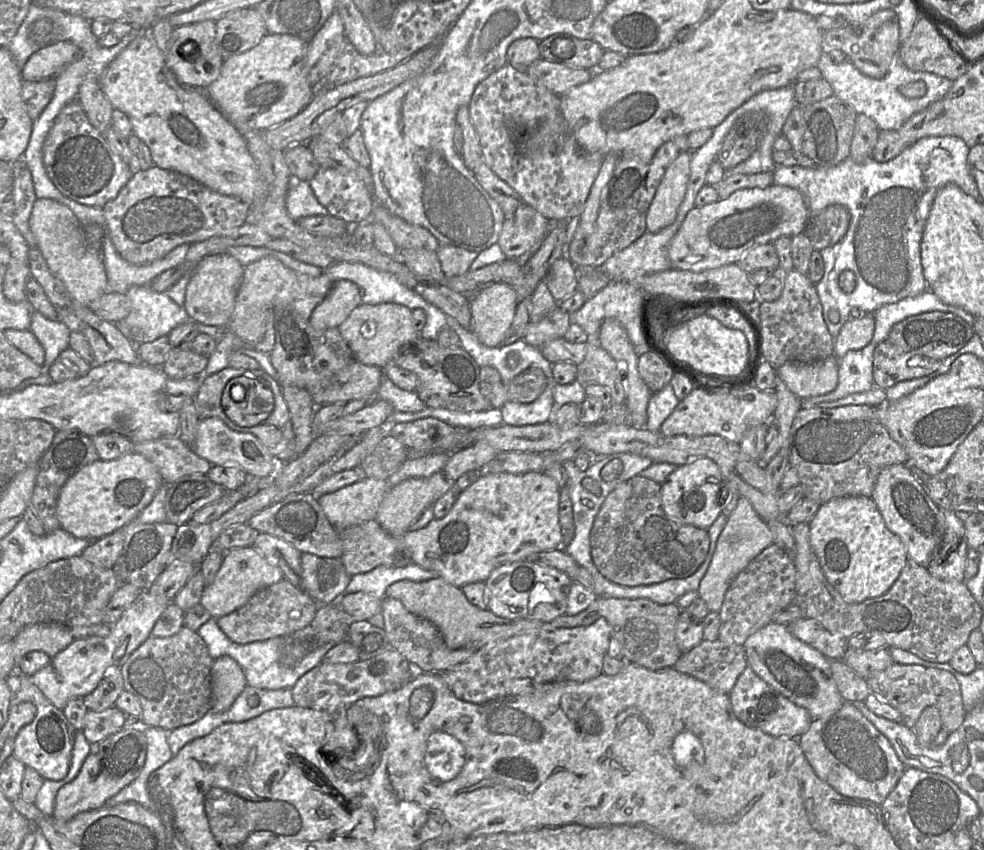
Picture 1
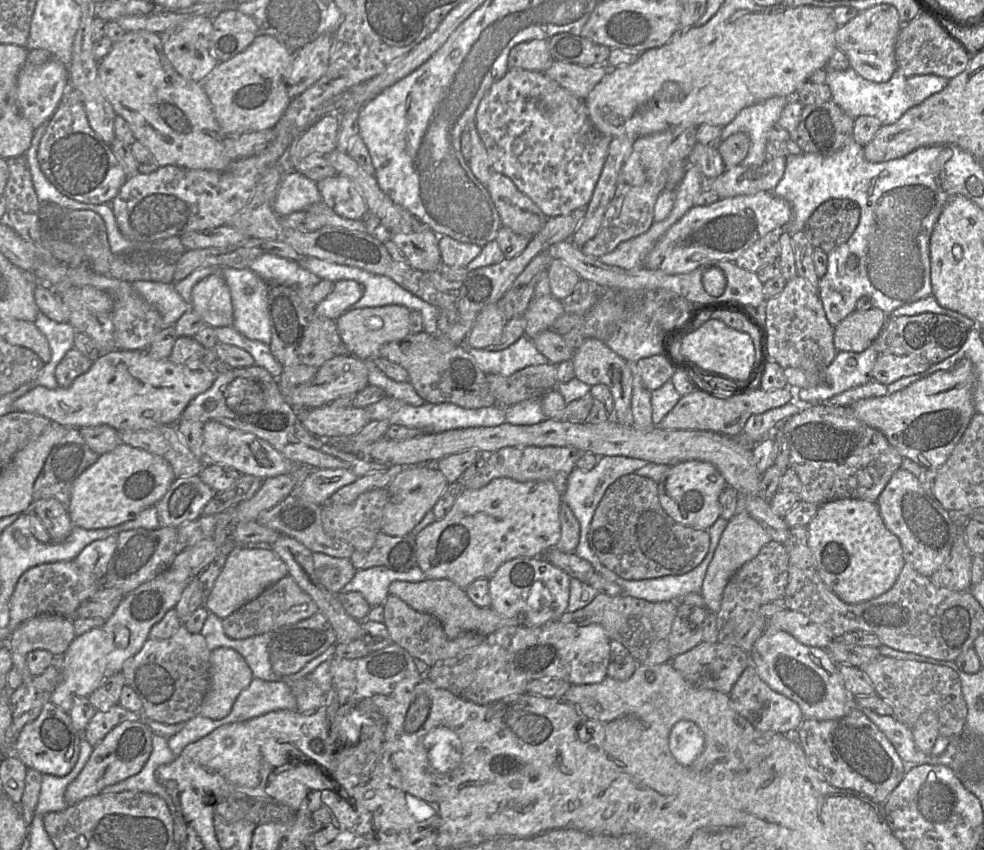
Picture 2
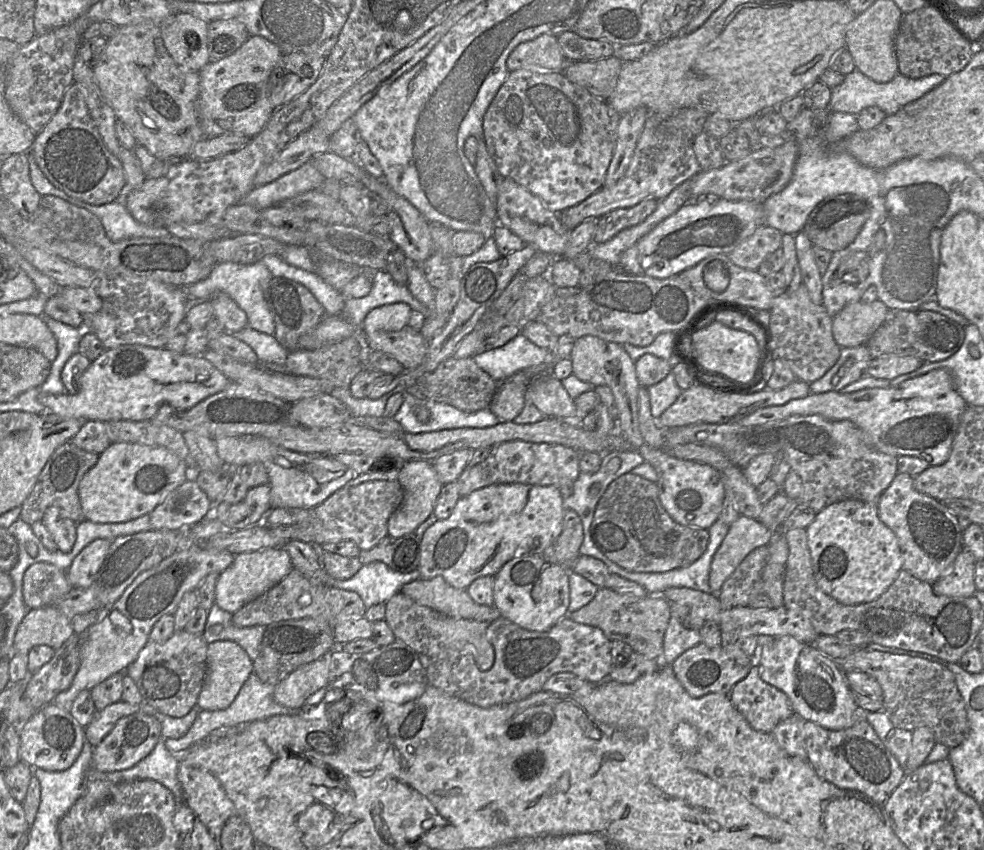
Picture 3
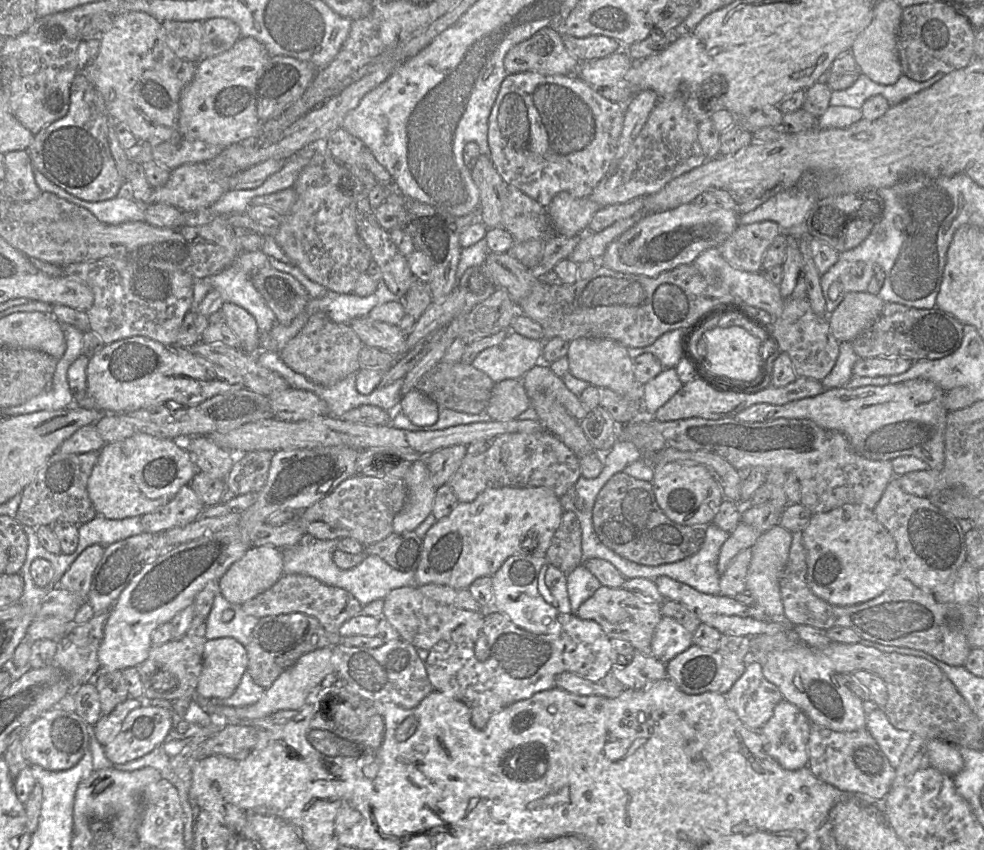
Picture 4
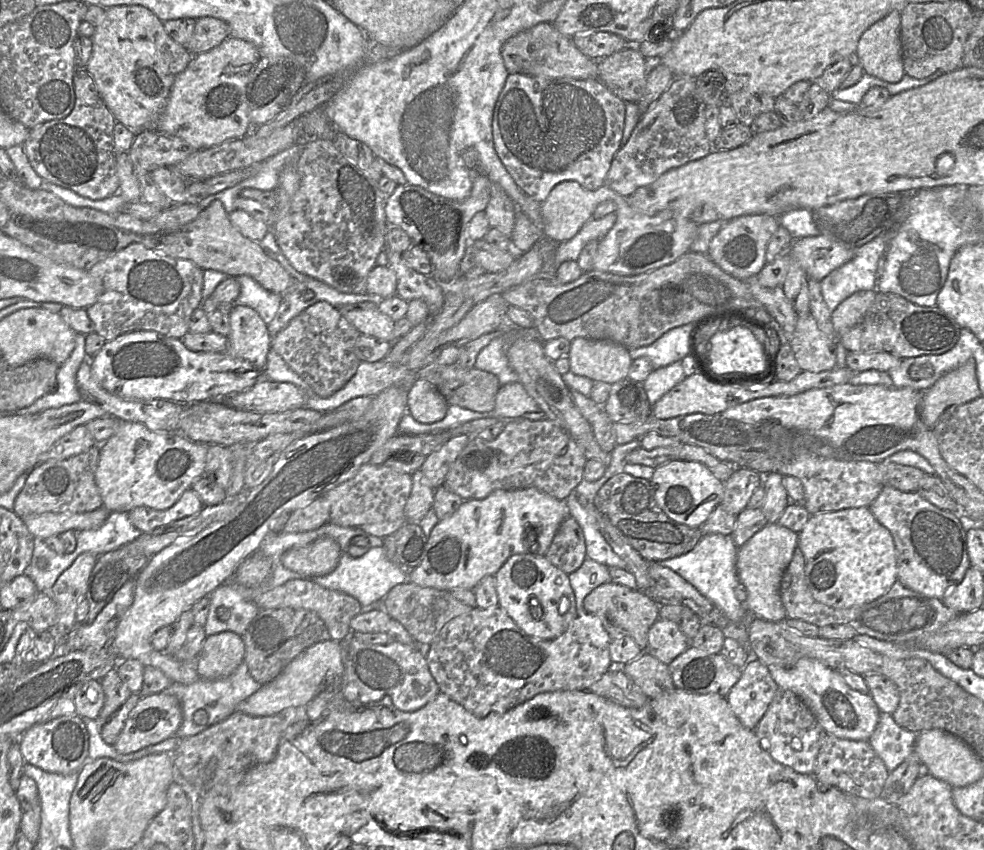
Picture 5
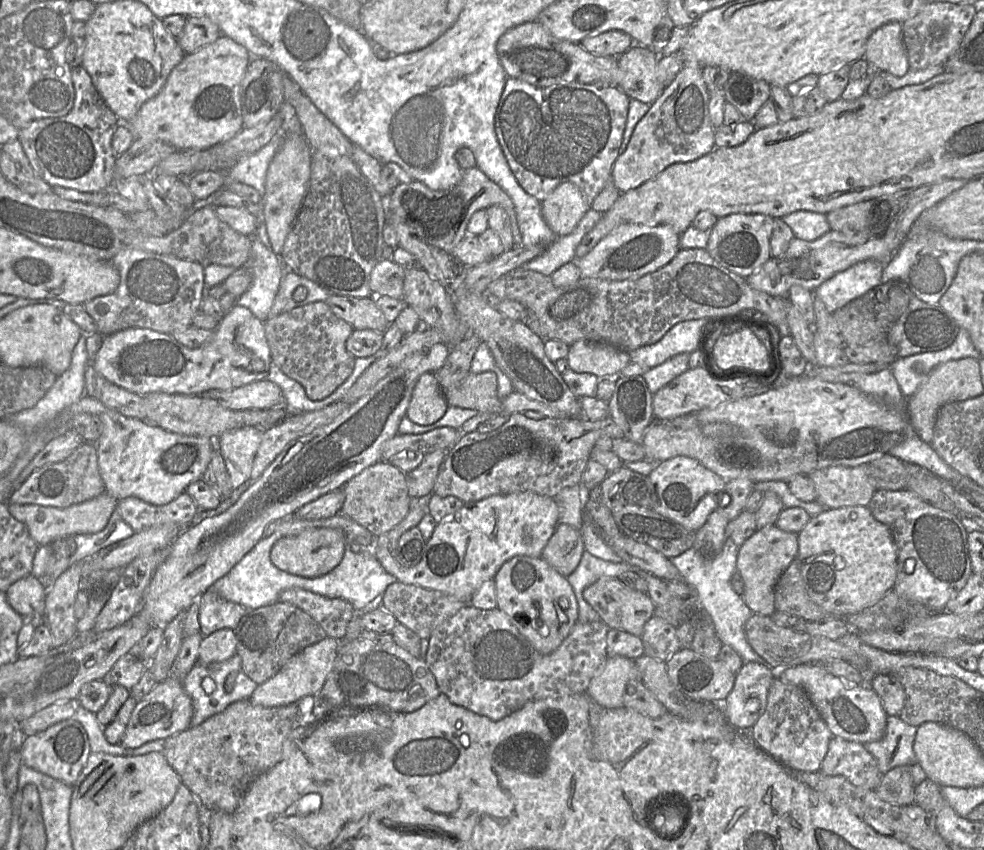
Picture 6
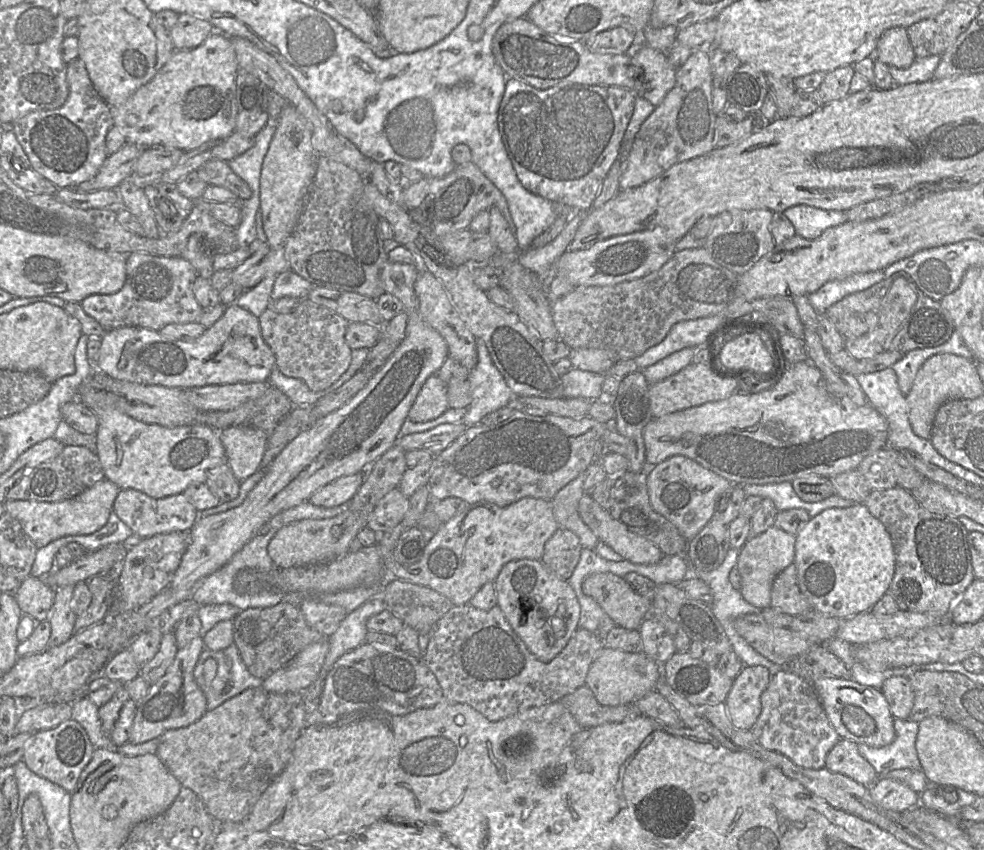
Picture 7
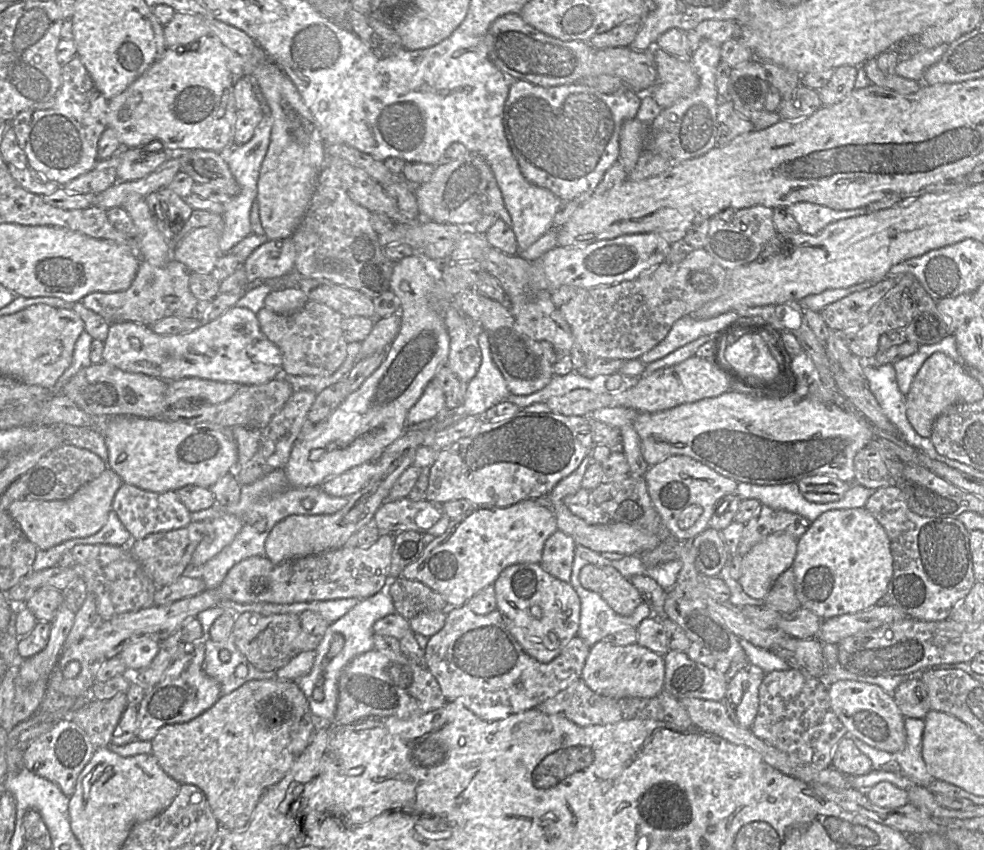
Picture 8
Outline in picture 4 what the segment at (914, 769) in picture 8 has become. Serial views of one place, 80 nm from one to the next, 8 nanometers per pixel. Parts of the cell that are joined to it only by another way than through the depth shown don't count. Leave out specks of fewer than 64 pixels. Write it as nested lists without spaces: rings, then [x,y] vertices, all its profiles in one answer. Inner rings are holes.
[[[873,706],[867,711],[866,729],[896,769],[914,734],[895,728],[885,711]]]

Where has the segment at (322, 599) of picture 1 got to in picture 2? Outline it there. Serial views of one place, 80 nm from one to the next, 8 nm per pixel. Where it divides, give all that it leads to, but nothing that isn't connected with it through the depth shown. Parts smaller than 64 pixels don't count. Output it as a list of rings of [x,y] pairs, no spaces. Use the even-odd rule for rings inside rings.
[[[313,552],[312,558],[316,578],[334,594],[341,592],[357,571],[348,558],[336,558],[319,552]]]

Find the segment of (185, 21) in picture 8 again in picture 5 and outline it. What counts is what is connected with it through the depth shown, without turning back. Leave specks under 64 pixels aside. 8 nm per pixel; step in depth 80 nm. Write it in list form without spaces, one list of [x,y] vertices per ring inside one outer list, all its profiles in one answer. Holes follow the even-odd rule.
[[[206,16],[195,19],[195,27],[186,48],[193,54],[209,51],[230,36],[227,23],[219,18]]]

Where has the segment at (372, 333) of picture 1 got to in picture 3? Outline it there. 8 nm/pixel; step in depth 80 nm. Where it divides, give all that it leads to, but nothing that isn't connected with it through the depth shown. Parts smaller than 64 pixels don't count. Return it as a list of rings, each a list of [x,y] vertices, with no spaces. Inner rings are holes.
[[[404,302],[376,307],[366,315],[360,333],[366,334],[376,330],[399,331],[407,326],[411,310]]]

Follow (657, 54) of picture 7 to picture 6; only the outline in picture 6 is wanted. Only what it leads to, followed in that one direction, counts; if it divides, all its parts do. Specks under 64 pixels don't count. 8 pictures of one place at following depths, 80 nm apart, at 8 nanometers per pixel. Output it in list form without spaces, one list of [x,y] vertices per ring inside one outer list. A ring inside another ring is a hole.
[[[632,45],[617,57],[622,79],[619,89],[630,98],[651,104],[661,94],[663,86],[656,78],[659,56],[650,48]]]

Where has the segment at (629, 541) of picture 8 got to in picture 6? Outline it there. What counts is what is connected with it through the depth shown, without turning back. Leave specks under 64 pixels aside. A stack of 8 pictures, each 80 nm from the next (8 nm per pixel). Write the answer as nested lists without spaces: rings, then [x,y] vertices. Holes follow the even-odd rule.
[[[582,482],[563,488],[553,499],[559,510],[559,523],[564,523],[580,530],[583,525],[584,502],[588,491]]]

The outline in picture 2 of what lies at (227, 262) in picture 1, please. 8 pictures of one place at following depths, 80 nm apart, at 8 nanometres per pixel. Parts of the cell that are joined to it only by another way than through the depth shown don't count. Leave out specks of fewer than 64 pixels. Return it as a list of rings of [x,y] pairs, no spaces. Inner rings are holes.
[[[219,273],[200,280],[192,289],[190,308],[211,327],[232,326],[234,311],[230,290]]]

